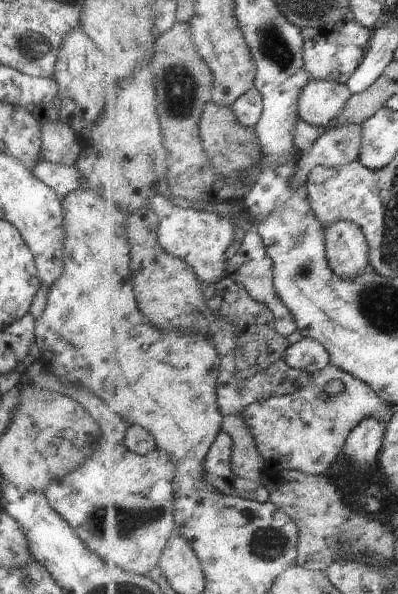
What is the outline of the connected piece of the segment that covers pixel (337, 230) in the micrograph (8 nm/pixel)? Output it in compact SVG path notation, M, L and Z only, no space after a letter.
M338 221L326 232L327 259L336 274L355 279L371 268L369 242L356 223Z

